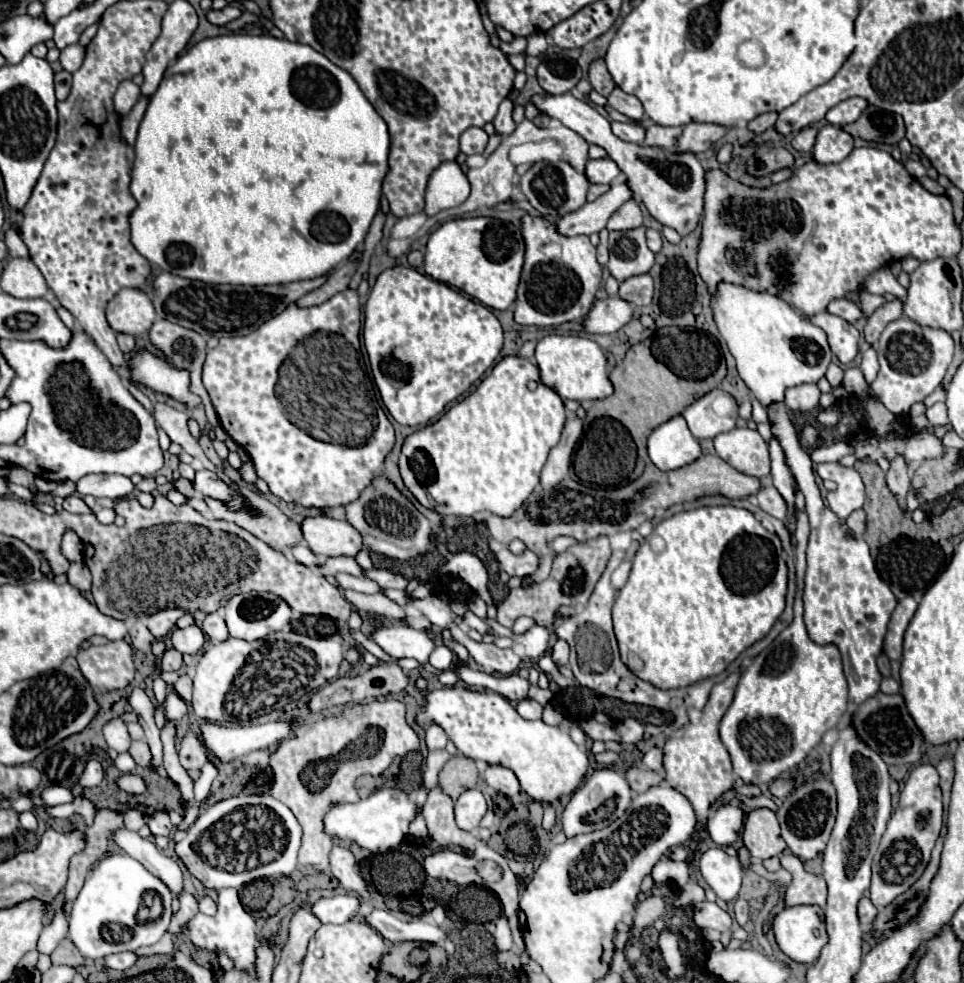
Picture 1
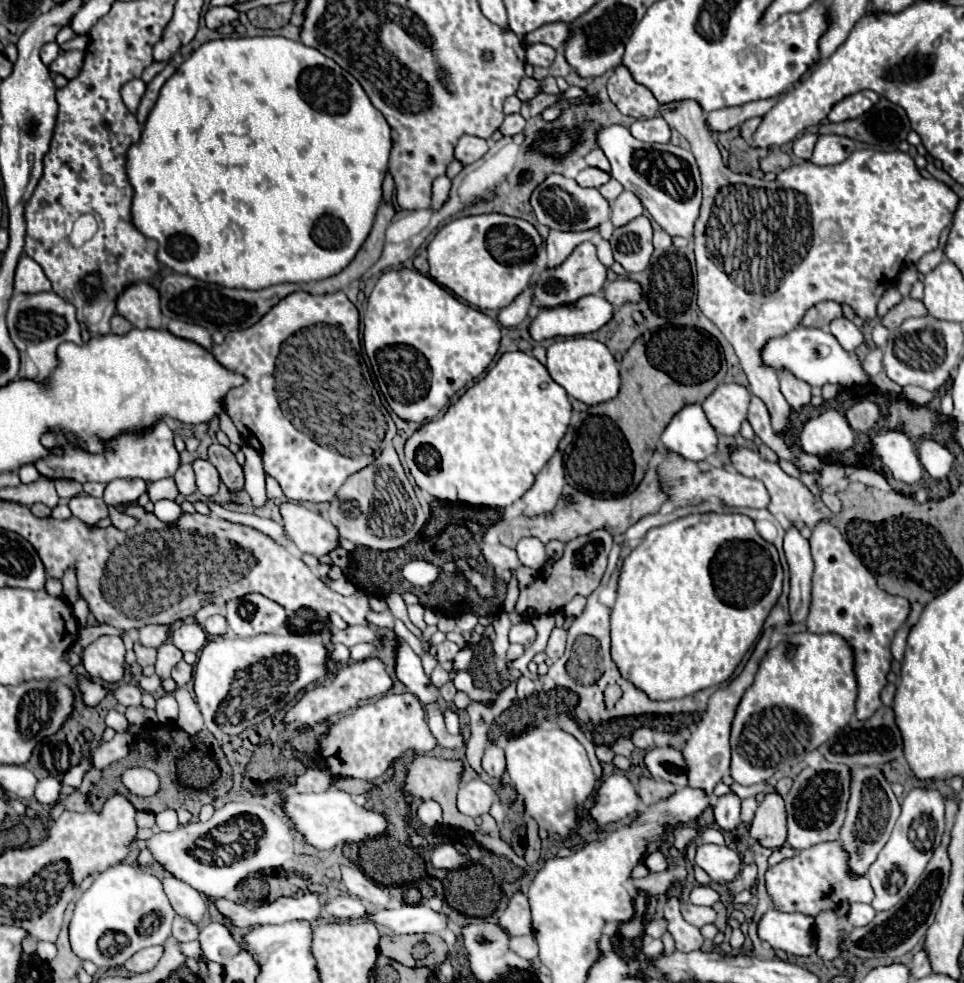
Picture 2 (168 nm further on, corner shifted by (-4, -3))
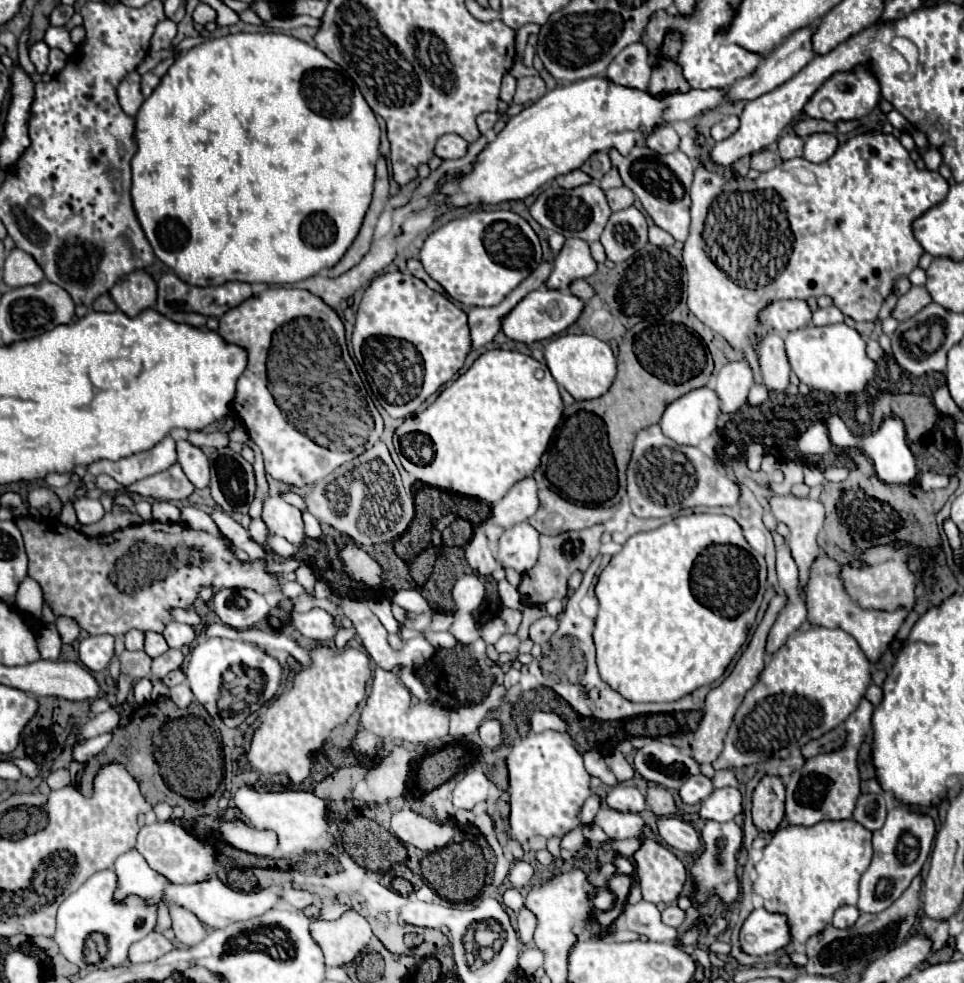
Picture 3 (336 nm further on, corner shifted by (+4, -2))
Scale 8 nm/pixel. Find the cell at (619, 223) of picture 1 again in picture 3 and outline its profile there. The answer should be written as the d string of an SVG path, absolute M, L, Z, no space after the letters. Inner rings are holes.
M627 187L609 189L609 191L605 191L605 195L607 195L609 207L611 207L611 211L613 211L613 213L615 213L615 211L621 211L621 209L631 207L631 205L633 205L633 201L635 201L633 191L631 191L631 189L627 189Z

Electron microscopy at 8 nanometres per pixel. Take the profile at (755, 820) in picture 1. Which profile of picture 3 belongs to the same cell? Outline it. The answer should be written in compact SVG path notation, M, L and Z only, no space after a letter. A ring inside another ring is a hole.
M765 775L753 793L753 823L763 833L775 833L783 821L785 787L779 777Z

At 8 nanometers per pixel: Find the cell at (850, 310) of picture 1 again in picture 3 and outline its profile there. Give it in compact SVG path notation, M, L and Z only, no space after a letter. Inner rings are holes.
M791 299L791 301L775 301L767 309L761 311L759 319L765 327L775 331L795 331L811 325L813 311L807 301Z

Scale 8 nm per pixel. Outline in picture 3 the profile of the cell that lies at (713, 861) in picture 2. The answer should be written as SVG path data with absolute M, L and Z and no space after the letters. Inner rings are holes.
M661 817L657 821L657 827L659 827L659 835L671 849L691 855L699 855L699 851L703 851L703 843L697 831L687 821L679 817Z

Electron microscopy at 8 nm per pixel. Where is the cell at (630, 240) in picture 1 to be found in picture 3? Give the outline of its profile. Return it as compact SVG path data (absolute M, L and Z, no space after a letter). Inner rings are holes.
M635 207L613 213L605 231L601 233L601 243L605 247L607 259L613 263L627 261L647 243L645 215Z

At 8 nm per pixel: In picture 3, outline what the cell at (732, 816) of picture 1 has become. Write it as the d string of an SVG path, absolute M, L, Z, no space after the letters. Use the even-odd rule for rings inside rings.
M735 787L715 789L703 803L701 803L701 817L711 821L731 821L737 813L741 813L741 793Z

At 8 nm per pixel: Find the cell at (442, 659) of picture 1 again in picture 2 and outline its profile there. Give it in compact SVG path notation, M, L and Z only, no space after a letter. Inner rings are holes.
M445 640L445 642L441 642L437 646L437 652L439 652L439 664L447 666L449 660L459 652L459 646L455 642L451 642L451 640Z

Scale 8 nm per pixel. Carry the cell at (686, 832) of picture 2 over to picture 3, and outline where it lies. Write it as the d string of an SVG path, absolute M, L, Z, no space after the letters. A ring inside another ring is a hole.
M649 785L647 793L645 793L645 799L647 799L647 807L657 817L667 817L667 815L673 815L677 811L671 793L661 785Z

